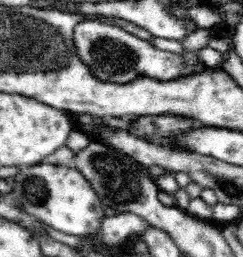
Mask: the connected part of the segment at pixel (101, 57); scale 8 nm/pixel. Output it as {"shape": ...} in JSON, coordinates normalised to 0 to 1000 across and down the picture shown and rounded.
{"shape":[[[346,70],[325,97],[309,101],[300,125],[321,218],[374,261],[374,284],[416,315],[519,323],[576,296],[700,315],[852,268],[835,245],[819,265],[765,257],[753,210],[654,195],[630,183],[621,163],[580,156],[498,105],[424,93],[370,70]]]}

